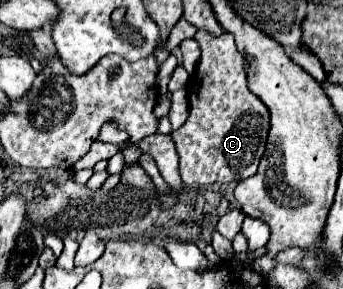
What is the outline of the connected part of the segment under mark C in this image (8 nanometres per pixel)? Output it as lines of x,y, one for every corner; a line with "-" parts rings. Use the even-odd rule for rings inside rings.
200,29
196,32
196,42
202,48
202,56
192,76
192,86
196,90
188,92
190,116
180,128
172,130
172,140
180,156
182,182
198,188
214,182
224,184
250,178
256,174
266,150
270,112
248,88
246,58
238,52
234,36
228,32
214,36

